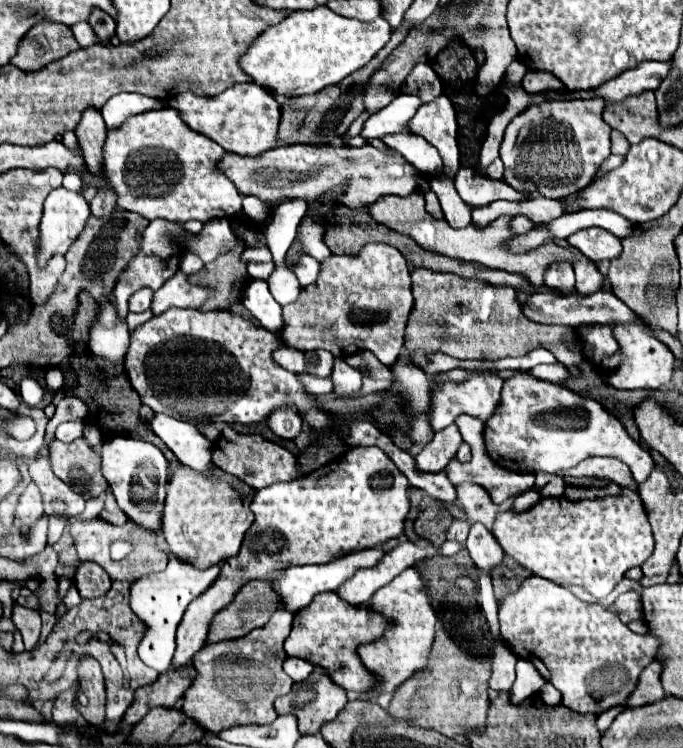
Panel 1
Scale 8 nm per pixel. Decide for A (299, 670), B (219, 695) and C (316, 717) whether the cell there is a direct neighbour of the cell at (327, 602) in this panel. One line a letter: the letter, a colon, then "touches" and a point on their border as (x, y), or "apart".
A: touches (302, 659)
B: touches (287, 637)
C: touches (331, 680)

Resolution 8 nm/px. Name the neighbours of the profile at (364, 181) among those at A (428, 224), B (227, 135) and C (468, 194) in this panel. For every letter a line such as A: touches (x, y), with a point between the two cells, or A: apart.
A: touches (395, 195)
B: touches (252, 155)
C: apart

